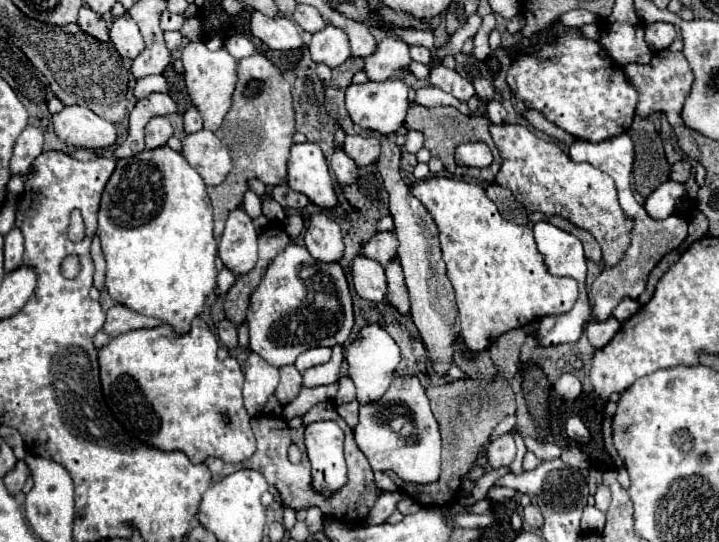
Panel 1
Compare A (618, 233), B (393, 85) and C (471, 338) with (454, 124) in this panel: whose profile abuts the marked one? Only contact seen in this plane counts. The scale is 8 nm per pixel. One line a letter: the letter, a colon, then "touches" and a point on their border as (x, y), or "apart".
A: touches (498, 151)
B: touches (406, 113)
C: touches (471, 180)

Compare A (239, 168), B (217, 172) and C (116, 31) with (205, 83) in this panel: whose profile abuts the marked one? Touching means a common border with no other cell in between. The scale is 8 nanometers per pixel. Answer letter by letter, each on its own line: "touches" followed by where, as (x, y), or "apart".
A: touches (231, 96)
B: touches (209, 130)
C: apart

